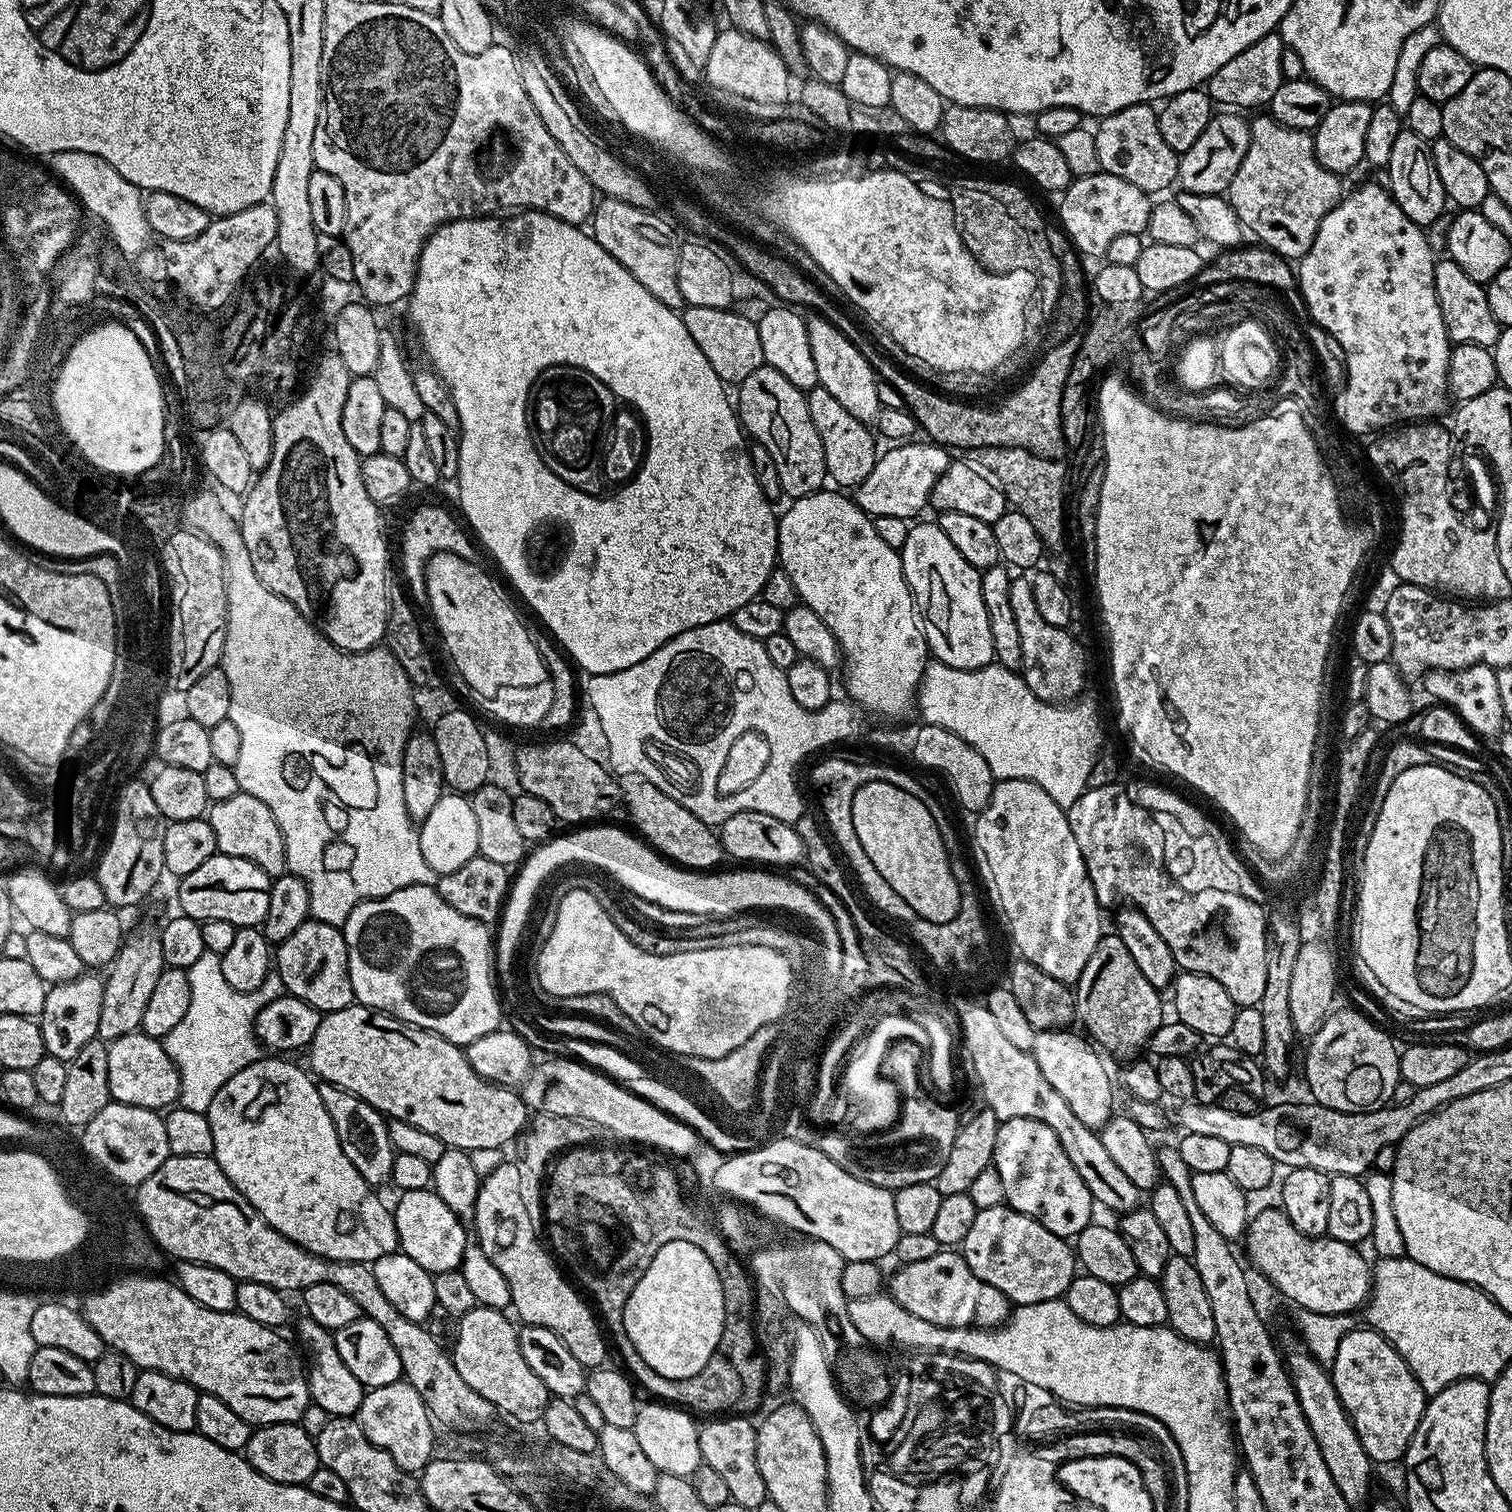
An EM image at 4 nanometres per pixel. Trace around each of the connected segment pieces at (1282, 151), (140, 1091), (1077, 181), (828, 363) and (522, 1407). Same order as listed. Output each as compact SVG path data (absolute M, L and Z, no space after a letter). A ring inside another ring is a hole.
M1268 114L1260 115L1251 121L1250 146L1234 182L1230 182L1226 199L1241 225L1251 235L1253 232L1263 247L1296 262L1310 250L1322 218L1342 198L1341 177L1318 162L1307 131L1290 129Z
M139 1030L126 1034L108 1044L108 1057L110 1094L115 1103L168 1110L179 1101L179 1070L157 1037L147 1036Z
M1103 170L1095 171L1089 176L1077 175L1064 189L1059 197L1058 224L1078 253L1100 258L1118 234L1140 236L1147 229L1153 201L1149 193L1138 190L1138 186L1126 182L1126 178L1118 178Z
M812 314L806 320L808 326L808 337L810 338L810 351L814 353L814 366L818 369L818 385L825 388L854 418L865 422L875 421L876 416L880 413L880 399L878 398L878 377L876 371L862 358L858 346L842 334L831 324L825 316Z
M478 1306L470 1310L470 1314L459 1317L460 1329L456 1332L456 1345L451 1345L450 1355L458 1374L462 1374L462 1382L466 1382L470 1390L482 1394L482 1398L486 1398L489 1404L493 1404L503 1415L505 1412L506 1415L513 1416L524 1424L532 1424L535 1420L537 1423L548 1408L550 1393L546 1390L542 1378L538 1378L538 1374L534 1374L534 1370L526 1366L526 1358L522 1358L520 1349L520 1334L517 1325L512 1325L506 1316L498 1309Z

